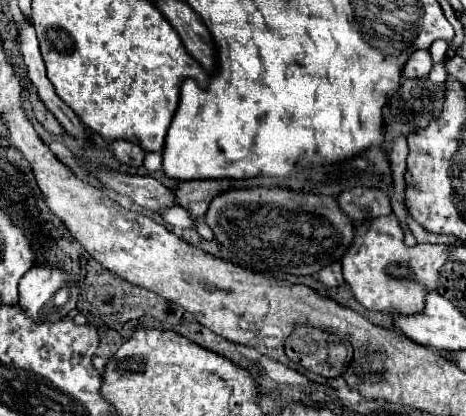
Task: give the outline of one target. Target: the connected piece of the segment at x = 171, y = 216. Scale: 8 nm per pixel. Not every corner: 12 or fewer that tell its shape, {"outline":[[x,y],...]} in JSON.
{"outline":[[170,206],[160,214],[164,222],[180,228],[194,226],[196,218],[180,206]]}

